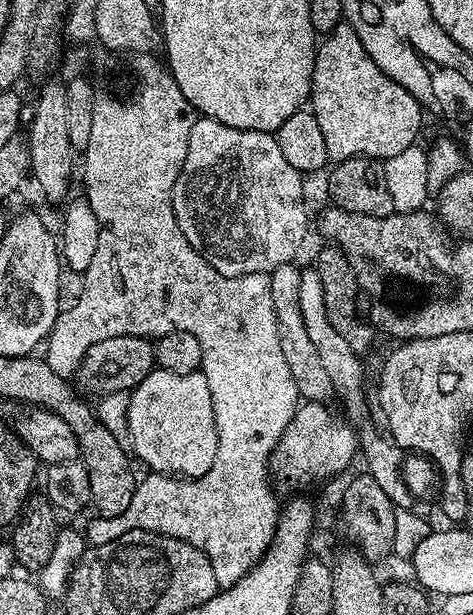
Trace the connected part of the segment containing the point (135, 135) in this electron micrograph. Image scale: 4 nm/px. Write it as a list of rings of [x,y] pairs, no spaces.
[[[168,72],[162,74],[154,73],[151,82],[144,89],[144,96],[138,99],[131,99],[125,102],[103,101],[99,112],[95,112],[91,120],[91,140],[87,140],[83,151],[85,157],[85,191],[83,197],[89,202],[91,211],[95,212],[101,235],[98,236],[98,251],[92,257],[91,264],[83,273],[83,280],[79,288],[85,291],[85,298],[76,295],[74,306],[69,311],[62,313],[58,317],[57,323],[53,326],[53,331],[43,346],[43,357],[45,363],[59,372],[66,380],[72,379],[81,366],[83,356],[91,344],[99,344],[111,336],[127,336],[134,334],[140,338],[156,340],[162,338],[169,332],[169,326],[185,326],[185,332],[191,332],[195,340],[199,340],[199,348],[203,348],[203,360],[201,361],[203,373],[207,376],[207,388],[211,388],[211,404],[215,408],[215,428],[217,429],[217,455],[211,466],[211,470],[205,472],[203,476],[192,479],[179,479],[174,475],[148,473],[138,481],[137,488],[132,494],[131,503],[126,511],[119,516],[103,517],[93,516],[85,527],[86,541],[92,546],[110,543],[113,539],[123,536],[123,532],[143,530],[155,532],[159,535],[171,536],[173,539],[183,540],[191,544],[192,547],[199,548],[211,560],[211,568],[215,568],[215,580],[218,587],[234,586],[247,572],[257,563],[260,558],[265,557],[269,551],[269,546],[273,543],[273,538],[277,535],[277,520],[279,517],[279,501],[273,495],[274,483],[271,481],[271,471],[269,461],[273,455],[273,449],[279,444],[287,424],[291,424],[291,416],[295,416],[299,405],[299,395],[295,380],[291,380],[291,372],[287,368],[287,360],[283,360],[283,348],[279,348],[279,328],[275,320],[275,304],[271,304],[271,284],[267,274],[248,274],[232,278],[223,276],[202,256],[199,251],[191,246],[187,238],[180,231],[179,224],[176,223],[175,212],[172,208],[172,192],[175,188],[176,178],[180,174],[181,166],[188,152],[188,141],[191,140],[191,128],[195,119],[193,106],[179,92],[179,84],[175,84],[173,75]]]

